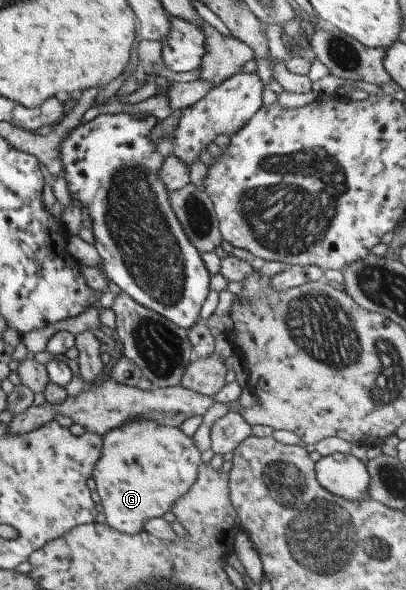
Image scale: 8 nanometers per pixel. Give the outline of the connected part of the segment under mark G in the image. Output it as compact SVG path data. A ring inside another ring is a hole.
M133 419L123 423L101 436L101 459L97 459L90 477L95 482L97 495L105 516L105 524L113 530L127 535L143 531L143 522L149 518L161 518L169 512L174 501L187 493L187 490L197 481L197 468L201 453L193 445L191 438L186 437L178 428L157 425L147 419Z

